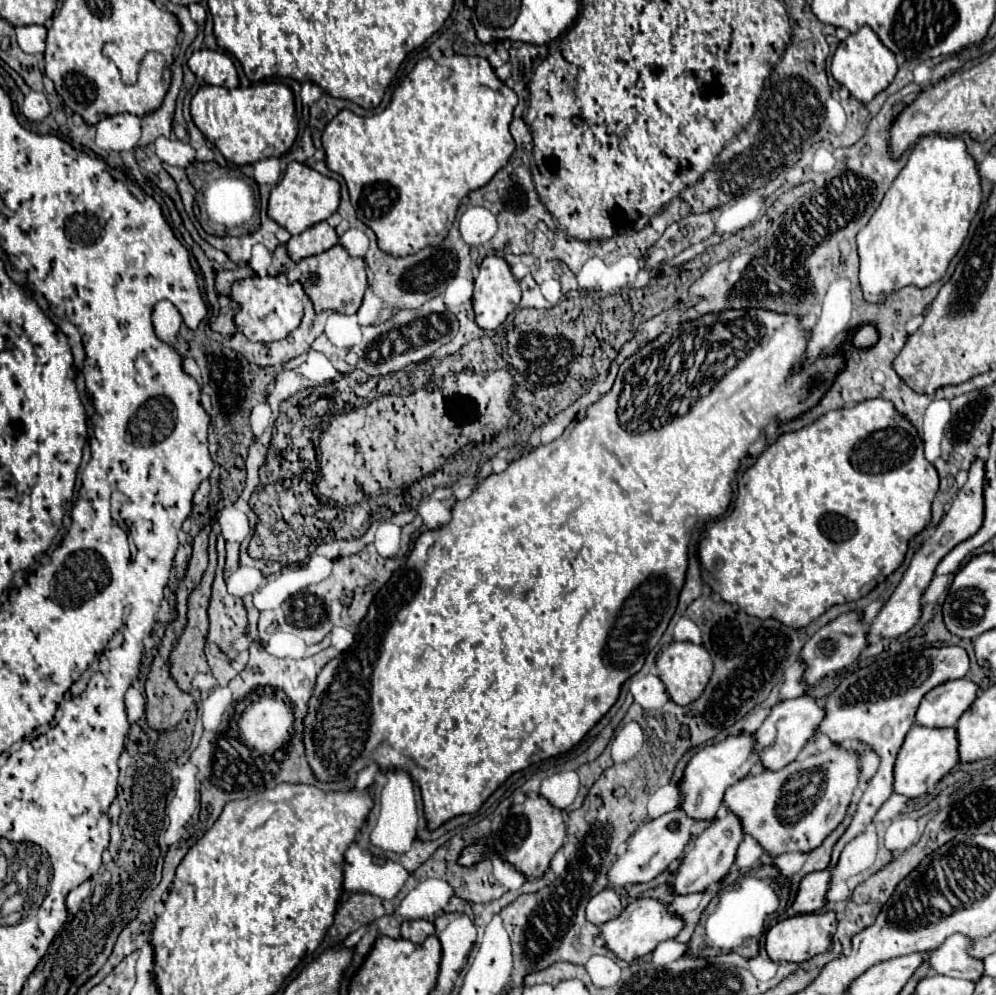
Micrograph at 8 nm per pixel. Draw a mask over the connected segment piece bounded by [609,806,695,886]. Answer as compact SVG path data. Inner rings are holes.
M677 806L675 810L649 820L647 824L643 824L641 828L637 828L637 832L629 838L629 846L627 852L617 858L617 862L611 866L609 870L609 880L619 884L619 886L627 886L627 884L635 884L635 882L649 882L655 876L659 876L663 870L667 870L667 866L675 860L681 858L685 852L685 846L691 840L691 828L695 824L695 818L687 816L687 812Z

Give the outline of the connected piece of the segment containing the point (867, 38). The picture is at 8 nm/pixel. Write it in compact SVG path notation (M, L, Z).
M861 26L857 34L851 34L847 40L843 40L837 46L831 60L831 76L835 78L835 82L847 88L851 96L861 104L869 104L875 98L875 94L885 90L893 82L895 74L897 74L897 64L893 52L889 52L881 44L877 34L869 26Z

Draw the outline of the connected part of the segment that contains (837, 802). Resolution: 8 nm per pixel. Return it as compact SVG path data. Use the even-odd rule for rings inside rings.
M833 744L829 750L811 754L805 760L795 760L787 764L781 770L763 770L757 776L747 776L733 784L723 798L723 804L741 816L741 824L745 828L745 834L751 834L757 838L757 842L771 854L779 856L783 852L793 850L813 850L817 848L833 828L845 818L847 806L851 804L853 792L859 786L859 762L855 752L843 748L841 744Z

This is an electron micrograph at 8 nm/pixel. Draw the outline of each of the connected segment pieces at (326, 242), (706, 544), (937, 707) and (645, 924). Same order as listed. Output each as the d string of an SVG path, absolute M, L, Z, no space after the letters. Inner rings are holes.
M319 222L315 226L307 228L305 232L291 236L291 240L287 242L287 254L293 262L299 262L307 256L321 254L335 244L337 244L335 228L331 228L327 222Z
M883 398L865 400L855 404L853 408L841 408L823 414L819 420L803 426L795 432L781 434L759 458L757 462L743 472L739 478L739 494L731 514L725 520L719 520L715 526L709 526L699 540L699 562L701 562L701 578L711 586L715 594L721 596L723 602L737 604L749 616L757 616L761 620L775 618L789 628L805 628L815 618L819 618L825 610L835 604L853 602L869 594L879 582L883 582L891 572L899 568L909 548L909 542L931 522L931 502L939 488L937 470L923 458L923 442L917 430L895 410L895 406Z
M969 678L949 680L927 692L917 710L917 724L929 728L955 726L961 714L975 702L979 686Z
M637 898L633 900L617 918L609 920L601 928L601 936L607 940L605 946L615 952L617 958L623 958L627 962L645 956L647 952L655 950L659 942L665 942L669 938L675 938L683 930L685 922L681 916L669 912L667 904L657 898Z

